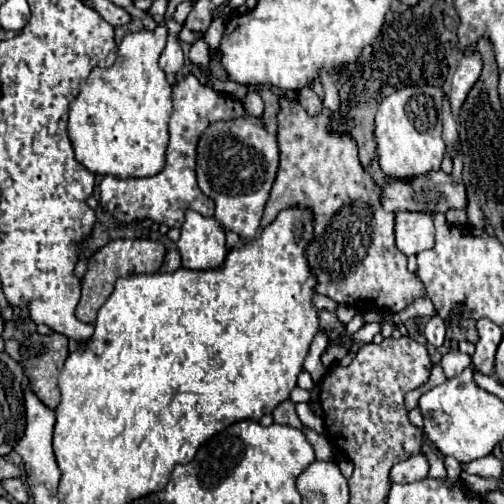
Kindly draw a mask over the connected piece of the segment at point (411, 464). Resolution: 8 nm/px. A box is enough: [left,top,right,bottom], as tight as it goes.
[390,454,428,484]

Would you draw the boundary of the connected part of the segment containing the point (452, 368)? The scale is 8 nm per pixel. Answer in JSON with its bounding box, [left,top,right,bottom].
[440,348,472,378]

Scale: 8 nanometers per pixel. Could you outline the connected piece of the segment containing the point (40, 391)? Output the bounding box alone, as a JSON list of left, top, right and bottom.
[20,332,68,410]

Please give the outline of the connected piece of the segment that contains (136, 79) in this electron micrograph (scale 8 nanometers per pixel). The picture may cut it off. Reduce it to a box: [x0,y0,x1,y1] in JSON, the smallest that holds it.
[68,20,172,178]

